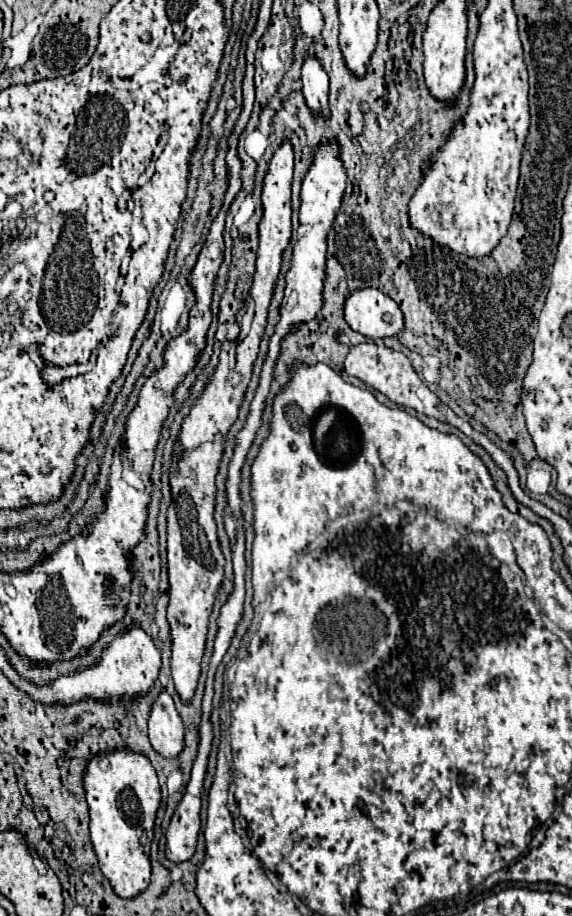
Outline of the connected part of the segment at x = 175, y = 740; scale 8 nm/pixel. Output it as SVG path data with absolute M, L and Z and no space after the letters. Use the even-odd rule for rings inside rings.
M165 690L153 704L149 718L149 738L153 750L163 758L175 758L183 750L183 722L175 710L173 698Z

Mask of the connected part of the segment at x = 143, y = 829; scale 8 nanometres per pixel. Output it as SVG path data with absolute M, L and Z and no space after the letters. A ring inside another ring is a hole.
M117 750L95 756L85 770L85 792L91 812L91 842L103 876L121 898L145 892L151 876L151 838L155 814L161 806L161 790L151 762L135 752Z

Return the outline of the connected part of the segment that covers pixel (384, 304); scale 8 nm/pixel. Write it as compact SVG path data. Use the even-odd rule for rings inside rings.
M377 288L353 292L345 302L345 320L355 332L371 340L397 336L403 330L399 306Z

